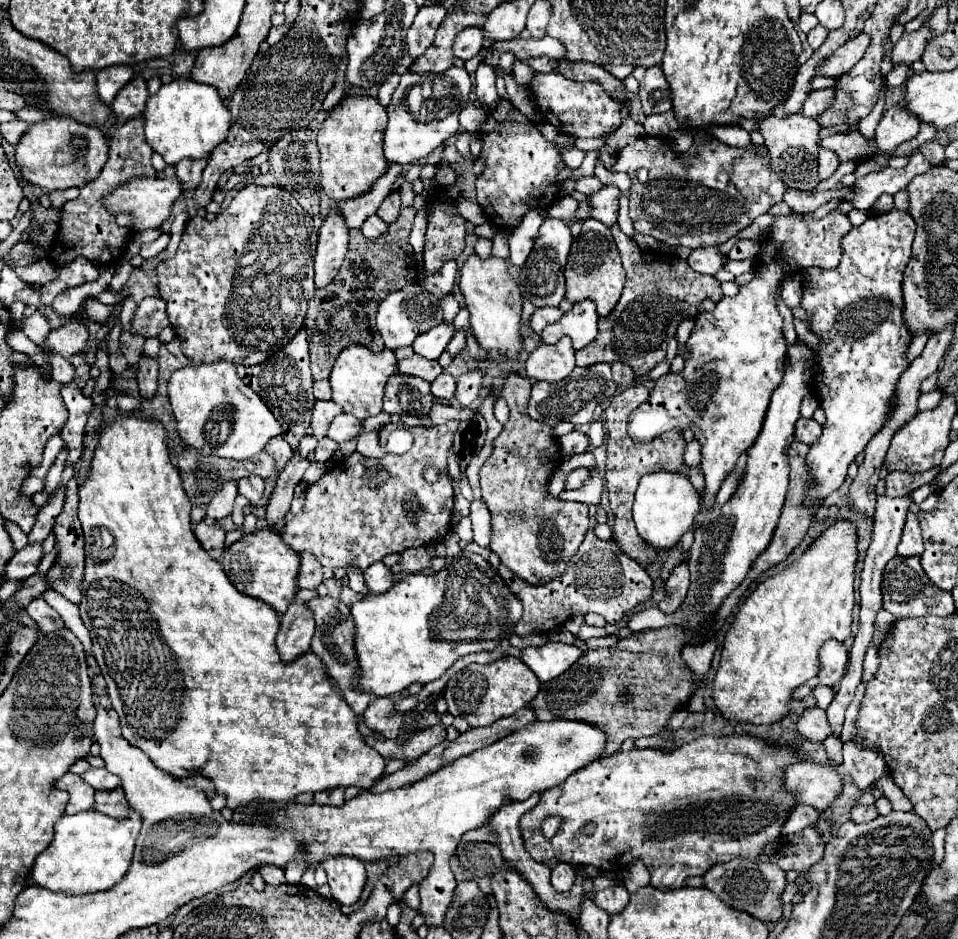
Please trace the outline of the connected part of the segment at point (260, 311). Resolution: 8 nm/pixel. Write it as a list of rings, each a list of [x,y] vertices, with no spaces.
[[[245,185],[243,189],[237,191],[235,199],[229,203],[227,209],[223,209],[217,215],[217,219],[213,223],[195,221],[195,217],[189,219],[175,257],[159,263],[157,269],[155,269],[155,275],[159,279],[159,297],[167,301],[167,315],[171,319],[171,325],[175,327],[175,333],[177,333],[179,341],[181,341],[181,351],[193,363],[207,363],[207,361],[227,359],[227,361],[233,361],[237,365],[255,365],[255,363],[265,361],[267,357],[271,357],[275,353],[275,349],[279,349],[281,345],[287,345],[289,339],[293,337],[293,333],[297,333],[297,329],[303,325],[309,299],[313,297],[313,291],[315,291],[315,283],[313,283],[313,253],[315,253],[315,245],[317,245],[317,229],[313,225],[311,215],[283,187]]]

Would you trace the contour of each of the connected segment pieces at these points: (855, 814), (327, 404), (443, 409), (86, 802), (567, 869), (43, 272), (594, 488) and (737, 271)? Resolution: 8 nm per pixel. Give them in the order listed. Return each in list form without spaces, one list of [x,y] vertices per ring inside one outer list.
[[[855,805],[851,809],[851,819],[855,823],[865,823],[865,821],[873,821],[879,815],[875,805]]]
[[[315,401],[313,405],[313,421],[311,421],[311,427],[313,427],[313,435],[321,441],[325,435],[327,435],[327,425],[329,421],[333,421],[335,415],[339,415],[343,409],[333,403],[333,401]]]
[[[433,403],[431,407],[431,413],[433,417],[433,423],[445,423],[449,419],[459,419],[459,421],[465,421],[473,415],[471,409],[455,409],[451,405],[445,405],[445,403]]]
[[[65,773],[57,783],[55,783],[59,789],[65,789],[71,797],[69,797],[69,803],[67,803],[67,809],[65,813],[67,815],[75,815],[75,813],[81,813],[81,811],[89,811],[93,809],[95,805],[95,799],[93,799],[93,793],[95,789],[91,785],[87,785],[81,775],[77,773]]]
[[[557,863],[553,867],[553,871],[551,871],[551,885],[561,893],[571,889],[573,879],[575,879],[575,869],[571,865],[567,865],[567,863]]]
[[[43,257],[30,267],[20,267],[13,264],[10,264],[9,267],[16,272],[20,279],[33,285],[44,285],[49,281],[55,281],[59,277],[59,269],[61,269],[53,261],[49,261],[47,257]]]
[[[597,467],[591,469],[591,479],[585,481],[585,485],[577,491],[563,491],[559,497],[565,501],[581,501],[587,505],[597,505],[601,499],[601,491],[603,491],[603,479]]]
[[[727,257],[727,261],[725,261],[723,267],[725,267],[725,271],[729,271],[729,273],[733,273],[733,275],[741,275],[741,273],[753,271],[755,259],[749,259],[749,261],[731,261],[731,259]]]

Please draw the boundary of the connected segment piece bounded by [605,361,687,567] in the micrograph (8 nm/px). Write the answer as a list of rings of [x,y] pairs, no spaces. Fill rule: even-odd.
[[[613,363],[613,379],[617,385],[623,385],[623,391],[619,395],[615,395],[611,399],[611,405],[605,411],[605,421],[607,421],[607,461],[605,461],[605,485],[609,489],[609,505],[611,511],[615,513],[615,525],[613,525],[613,537],[617,541],[617,545],[635,561],[639,561],[643,567],[655,559],[655,549],[645,545],[645,541],[641,541],[641,537],[637,535],[633,517],[631,517],[631,505],[633,505],[633,493],[637,489],[639,479],[645,473],[651,471],[671,471],[671,473],[681,473],[685,463],[683,463],[683,453],[687,447],[687,441],[681,435],[681,429],[671,429],[663,435],[659,435],[653,441],[647,443],[633,443],[627,437],[627,415],[641,403],[647,401],[649,397],[649,389],[637,381],[635,371],[625,365],[625,363]]]

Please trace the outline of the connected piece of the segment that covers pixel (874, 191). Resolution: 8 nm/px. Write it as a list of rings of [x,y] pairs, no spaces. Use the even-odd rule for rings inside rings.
[[[917,151],[915,155],[911,155],[909,159],[909,165],[903,167],[903,169],[893,169],[893,167],[887,167],[879,173],[869,173],[867,177],[863,179],[857,179],[855,181],[855,187],[857,187],[857,197],[851,199],[853,207],[855,209],[869,209],[871,203],[883,195],[883,193],[889,193],[889,195],[895,195],[897,191],[905,189],[909,185],[909,181],[919,175],[919,173],[927,173],[933,165]]]

